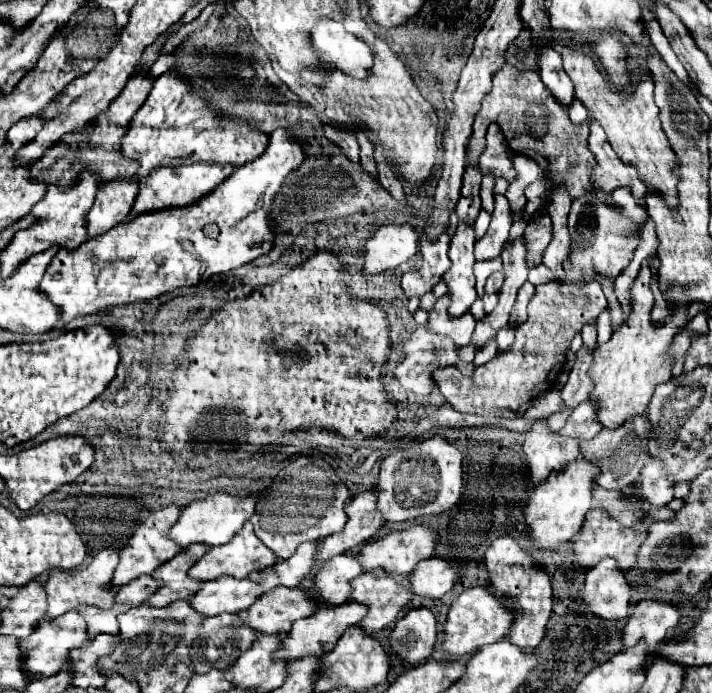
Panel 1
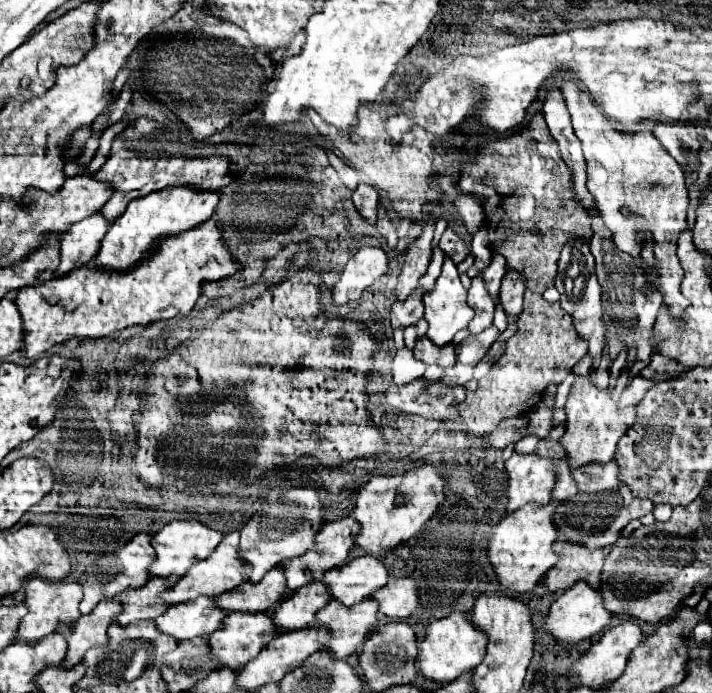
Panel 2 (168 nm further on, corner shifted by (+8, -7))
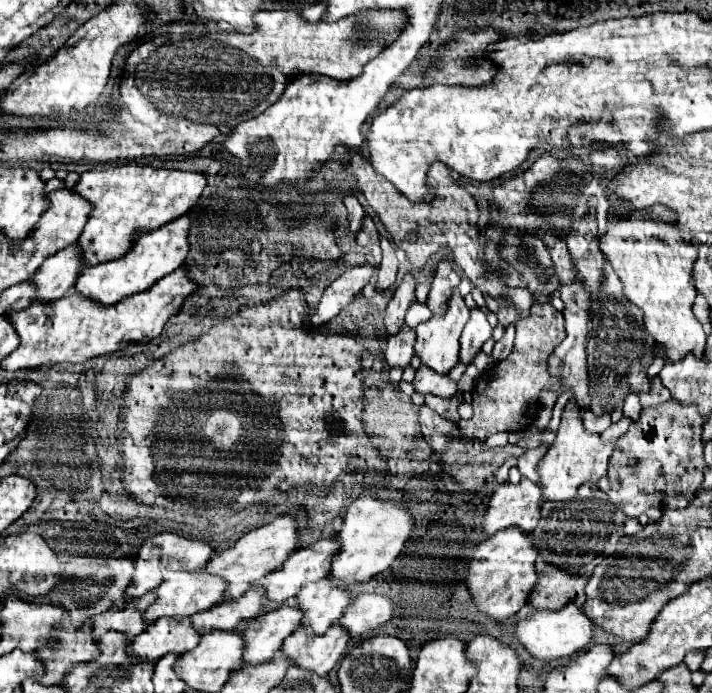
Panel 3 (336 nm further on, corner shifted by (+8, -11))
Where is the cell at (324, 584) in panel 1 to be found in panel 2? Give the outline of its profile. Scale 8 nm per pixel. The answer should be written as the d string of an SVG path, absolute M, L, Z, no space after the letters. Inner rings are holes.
M310 583L306 587L300 587L296 593L286 597L282 605L278 605L272 613L276 631L286 633L310 627L310 623L314 623L314 615L322 607L326 607L328 601L330 595L324 583Z

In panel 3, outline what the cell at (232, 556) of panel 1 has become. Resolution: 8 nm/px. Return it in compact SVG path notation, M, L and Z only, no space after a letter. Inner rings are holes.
M176 571L176 573L168 573L166 579L162 581L162 585L156 589L156 601L144 611L144 619L148 623L156 621L158 617L188 617L194 615L198 611L206 611L214 605L218 605L224 599L228 583L218 577L218 575L210 575L206 571Z

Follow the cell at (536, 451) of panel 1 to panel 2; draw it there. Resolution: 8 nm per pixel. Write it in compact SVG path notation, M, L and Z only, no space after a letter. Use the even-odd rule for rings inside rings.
M514 453L506 461L506 471L508 471L508 505L506 505L508 513L526 503L548 505L552 501L550 491L554 487L556 477L550 459Z

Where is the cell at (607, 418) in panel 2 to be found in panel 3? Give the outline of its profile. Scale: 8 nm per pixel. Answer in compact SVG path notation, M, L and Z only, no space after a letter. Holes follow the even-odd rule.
M568 401L566 409L562 411L562 421L560 421L556 441L538 463L540 483L544 485L542 501L570 501L576 497L576 489L582 483L588 483L588 481L598 483L606 475L608 457L612 455L612 449L614 449L614 443L606 443L602 441L602 435L588 433L584 429L582 411L578 409L574 401Z

